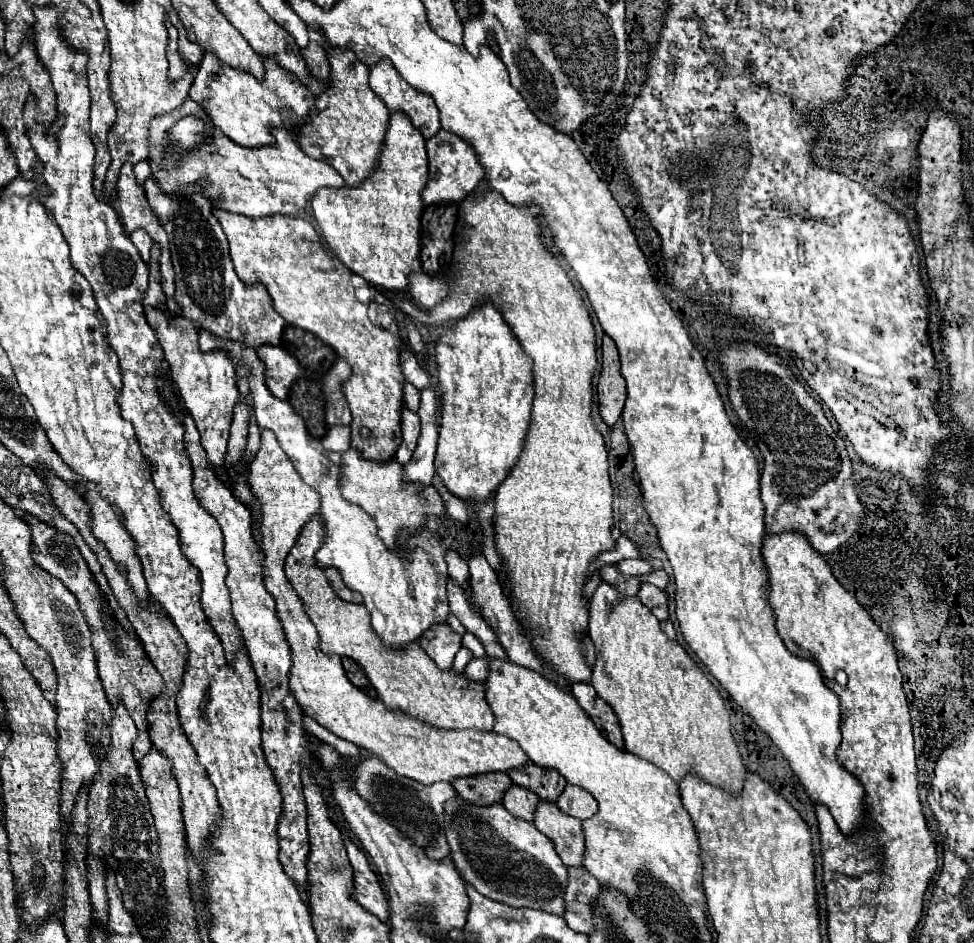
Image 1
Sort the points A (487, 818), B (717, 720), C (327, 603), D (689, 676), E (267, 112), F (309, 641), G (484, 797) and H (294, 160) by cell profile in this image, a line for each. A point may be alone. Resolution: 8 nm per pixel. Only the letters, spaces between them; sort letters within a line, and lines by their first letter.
A
B D
C
E
F
G
H

